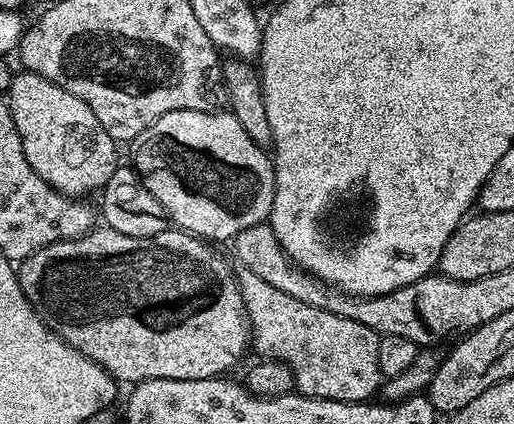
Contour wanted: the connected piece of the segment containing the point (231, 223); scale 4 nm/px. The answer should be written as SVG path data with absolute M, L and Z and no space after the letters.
M229 110L173 111L164 113L144 133L132 140L132 166L142 176L142 184L164 205L167 220L203 241L232 241L244 229L269 220L274 200L274 164L268 151L256 145Z

